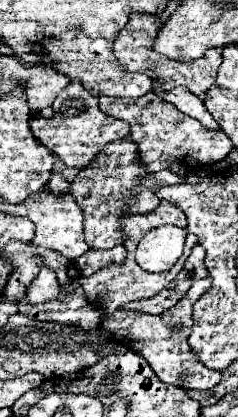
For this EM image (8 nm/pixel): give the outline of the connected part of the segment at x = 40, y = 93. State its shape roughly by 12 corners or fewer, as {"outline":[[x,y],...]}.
{"outline":[[49,67],[33,71],[27,103],[33,117],[51,117],[53,99],[69,77]]}

